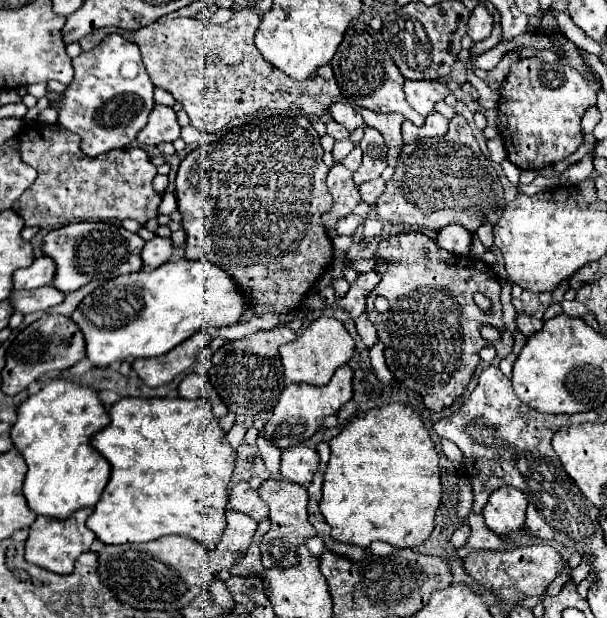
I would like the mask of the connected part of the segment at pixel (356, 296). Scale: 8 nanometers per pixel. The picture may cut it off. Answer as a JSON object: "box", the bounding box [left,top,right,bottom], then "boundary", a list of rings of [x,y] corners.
{"box":[337,272,379,320],"boundary":[[[377,272],[359,274],[359,278],[351,284],[349,292],[343,298],[339,298],[337,304],[351,316],[351,320],[355,320],[357,316],[361,316],[365,312],[365,296],[375,288],[377,282],[379,282]]]}

